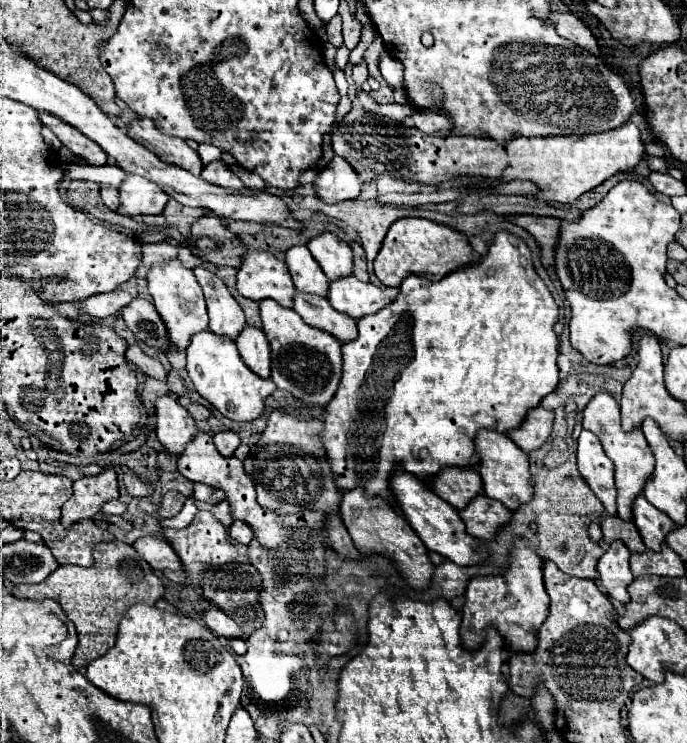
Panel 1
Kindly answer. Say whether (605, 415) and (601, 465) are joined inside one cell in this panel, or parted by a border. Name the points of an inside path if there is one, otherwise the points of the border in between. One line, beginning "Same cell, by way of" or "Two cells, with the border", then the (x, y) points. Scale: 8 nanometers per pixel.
Two cells, with the border (582, 428), (592, 431), (599, 437), (607, 457), (613, 462), (617, 490), (617, 514)

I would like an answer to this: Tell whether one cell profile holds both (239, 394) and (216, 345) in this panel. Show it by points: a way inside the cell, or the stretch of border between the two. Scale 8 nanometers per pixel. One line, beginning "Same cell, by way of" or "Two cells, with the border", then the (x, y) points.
Same cell, by way of (222, 370)

